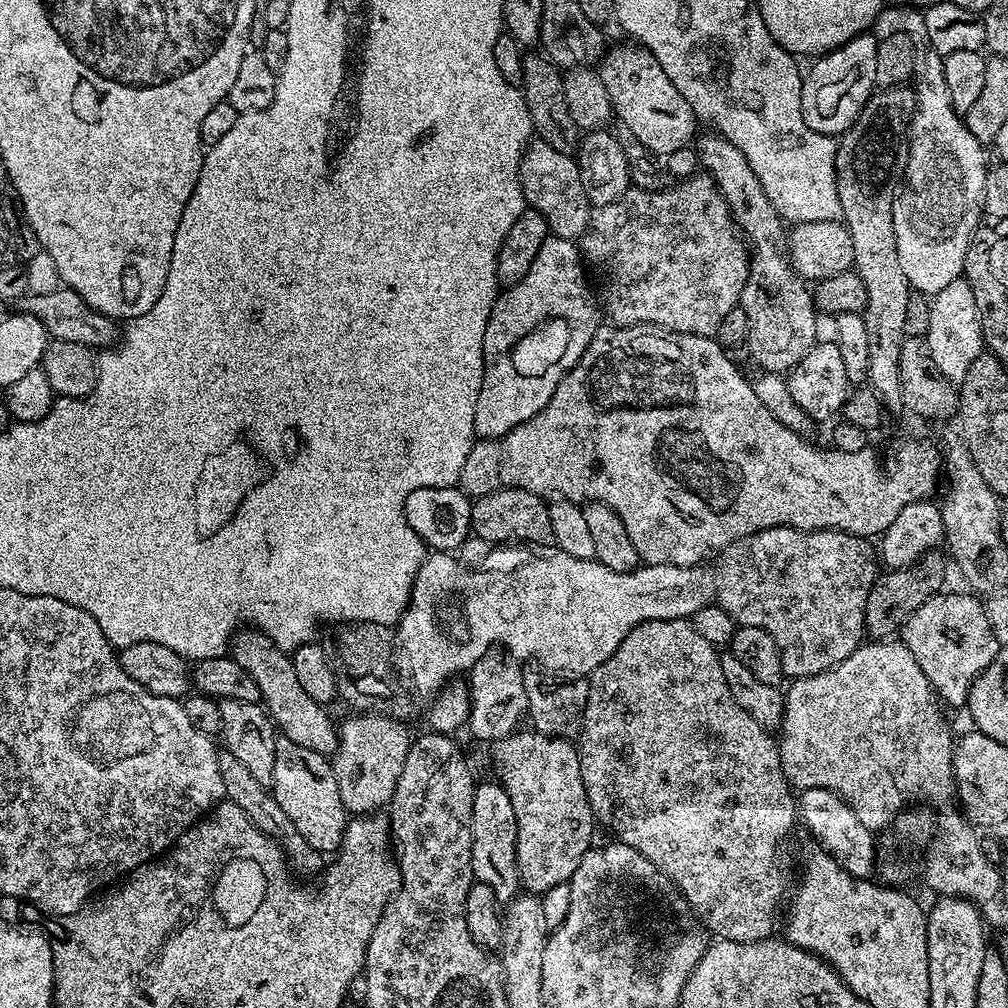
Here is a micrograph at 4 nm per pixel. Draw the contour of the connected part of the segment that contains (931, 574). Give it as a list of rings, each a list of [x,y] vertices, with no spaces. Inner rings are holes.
[[[933,550],[924,553],[916,563],[905,568],[893,568],[877,575],[875,584],[872,585],[870,594],[866,598],[864,611],[864,626],[873,637],[888,638],[899,633],[917,610],[927,602],[929,596],[939,593],[945,587],[944,579],[948,576],[949,561],[945,553]],[[944,558],[946,561],[944,561]]]

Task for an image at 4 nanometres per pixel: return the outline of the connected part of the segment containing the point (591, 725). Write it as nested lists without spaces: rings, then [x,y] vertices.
[[[688,620],[642,622],[630,630],[630,634],[622,638],[618,650],[614,650],[614,654],[610,654],[610,658],[606,658],[606,662],[587,677],[588,697],[578,737],[578,751],[582,782],[586,786],[586,798],[592,807],[593,817],[599,823],[601,820],[606,824],[619,843],[638,850],[642,858],[652,863],[684,895],[688,907],[713,937],[745,944],[769,939],[775,933],[772,932],[775,928],[777,931],[790,892],[788,872],[780,861],[780,847],[791,834],[792,823],[797,823],[798,800],[780,765],[779,743],[769,729],[758,726],[758,722],[754,722],[754,718],[750,718],[750,714],[746,714],[746,710],[734,702],[734,694],[730,694],[730,686],[726,686],[726,677],[722,675],[720,657],[717,645],[706,642],[706,638],[702,638],[702,634],[698,634],[698,630],[694,630]]]

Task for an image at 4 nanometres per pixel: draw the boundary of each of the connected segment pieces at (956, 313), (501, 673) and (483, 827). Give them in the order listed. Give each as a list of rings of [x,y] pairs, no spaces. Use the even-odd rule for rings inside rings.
[[[960,277],[940,290],[929,303],[930,320],[924,337],[927,354],[932,365],[948,381],[959,382],[966,374],[966,370],[970,370],[970,362],[974,362],[974,358],[978,358],[985,351],[974,292],[970,289],[967,280]]]
[[[493,650],[482,654],[466,676],[471,701],[467,731],[472,731],[478,739],[487,742],[498,741],[513,731],[519,725],[516,723],[520,719],[523,721],[528,711],[524,674],[525,669],[507,651]]]
[[[499,782],[477,783],[470,818],[470,842],[472,843],[472,874],[479,883],[490,886],[502,906],[516,899],[521,887],[516,861],[516,819],[510,794]]]

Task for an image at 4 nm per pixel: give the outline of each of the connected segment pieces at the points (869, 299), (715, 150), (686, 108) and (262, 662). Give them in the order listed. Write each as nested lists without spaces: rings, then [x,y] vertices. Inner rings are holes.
[[[911,87],[885,88],[873,91],[866,102],[862,114],[839,137],[836,146],[836,189],[842,222],[850,230],[850,242],[854,242],[854,262],[852,268],[862,278],[866,286],[866,306],[862,313],[866,322],[866,335],[870,346],[870,366],[867,383],[885,405],[901,403],[899,359],[906,330],[906,306],[914,293],[908,287],[908,279],[898,259],[892,206],[898,199],[898,189],[904,179],[908,165],[908,130],[912,126],[912,115],[916,109],[916,94]]]
[[[711,135],[699,137],[700,168],[716,181],[716,188],[728,203],[733,221],[750,249],[748,281],[738,305],[748,319],[746,349],[759,371],[788,374],[818,342],[818,312],[814,307],[814,296],[808,293],[809,285],[798,275],[785,249],[783,252],[779,248],[780,235],[785,225],[774,210],[770,198],[766,198],[762,182],[758,182],[754,170],[750,170],[750,162],[746,162],[742,150],[738,150],[738,146],[731,144],[726,137]]]
[[[635,42],[627,43],[616,44],[613,48],[611,45],[598,64],[606,94],[610,94],[615,119],[620,119],[628,127],[625,128],[627,135],[642,142],[642,146],[661,158],[674,150],[689,147],[697,135],[696,124],[698,125],[698,117],[692,111],[690,102],[686,102],[678,86],[674,86],[674,82],[666,78],[666,70],[658,66],[658,58],[654,58],[649,48]]]
[[[248,626],[237,631],[230,641],[230,655],[247,672],[254,682],[258,682],[261,701],[279,735],[290,742],[298,742],[298,746],[306,746],[306,750],[314,750],[318,754],[331,757],[340,744],[337,725],[328,717],[329,709],[323,704],[314,702],[294,674],[292,657],[283,652],[265,632]]]

